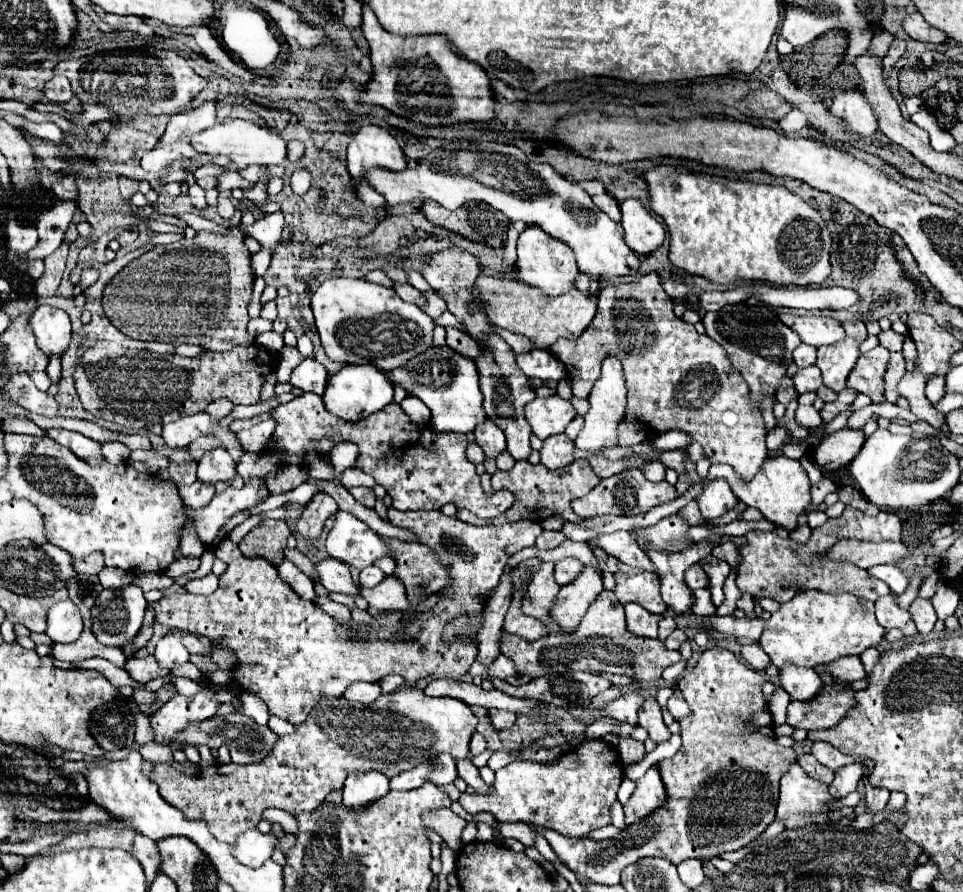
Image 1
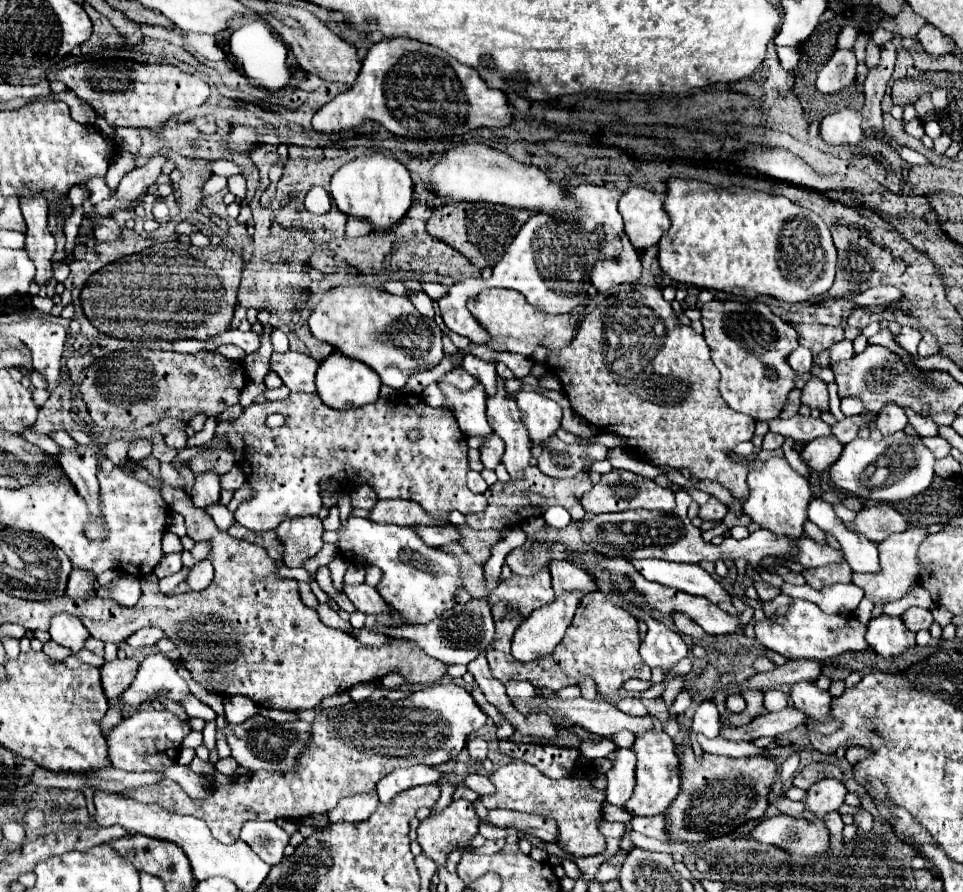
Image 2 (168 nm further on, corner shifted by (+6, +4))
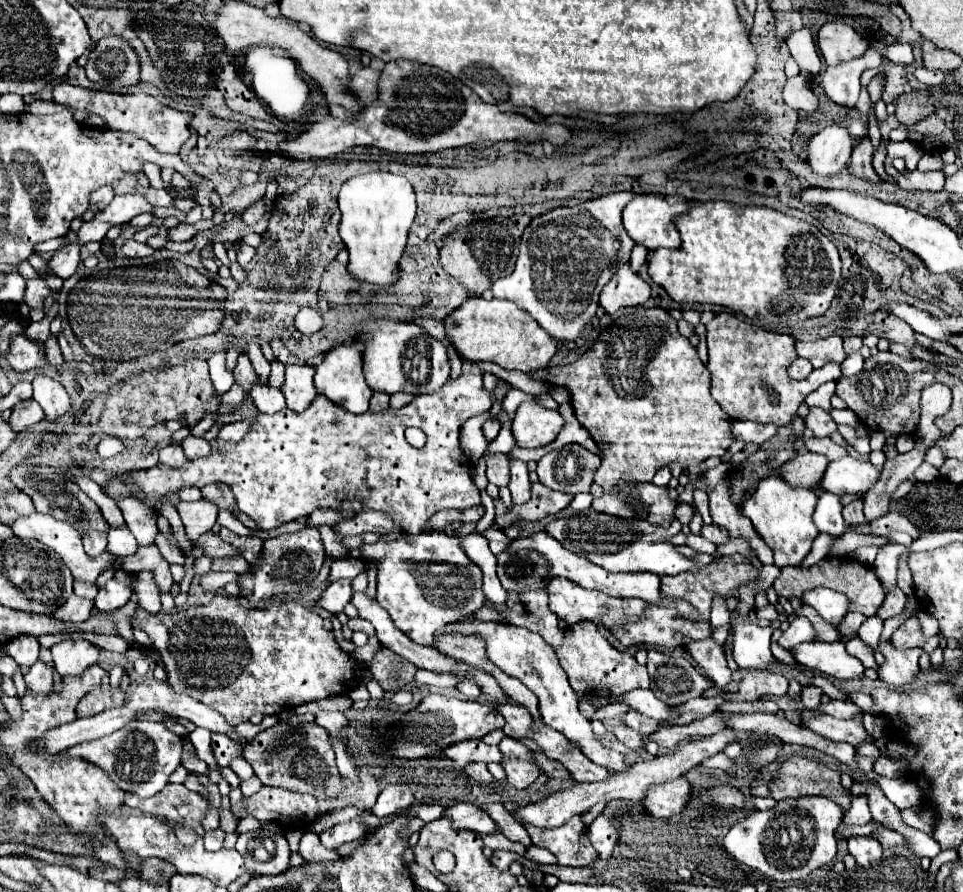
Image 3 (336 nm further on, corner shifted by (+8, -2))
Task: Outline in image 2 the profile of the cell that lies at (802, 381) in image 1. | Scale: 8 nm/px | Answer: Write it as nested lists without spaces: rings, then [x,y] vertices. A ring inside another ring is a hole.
[[[812,374],[812,378],[802,388],[802,404],[806,404],[808,408],[816,408],[816,410],[828,408],[828,386],[816,374]]]

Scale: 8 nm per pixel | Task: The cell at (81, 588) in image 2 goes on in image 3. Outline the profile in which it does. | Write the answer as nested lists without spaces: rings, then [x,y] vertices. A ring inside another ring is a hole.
[[[70,596],[68,602],[64,606],[60,606],[52,616],[54,616],[54,620],[60,620],[60,622],[84,622],[84,620],[88,620],[92,608],[94,608],[92,600]]]

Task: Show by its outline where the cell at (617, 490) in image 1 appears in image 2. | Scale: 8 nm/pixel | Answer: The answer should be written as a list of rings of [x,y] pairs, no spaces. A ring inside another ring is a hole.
[[[612,470],[608,474],[602,474],[600,482],[596,482],[592,486],[592,490],[588,494],[582,496],[582,506],[586,512],[590,514],[604,514],[604,512],[622,512],[622,510],[638,510],[638,508],[646,508],[646,510],[672,510],[674,508],[674,492],[670,488],[662,488],[658,486],[654,480],[642,480],[640,476],[626,472],[626,470]]]

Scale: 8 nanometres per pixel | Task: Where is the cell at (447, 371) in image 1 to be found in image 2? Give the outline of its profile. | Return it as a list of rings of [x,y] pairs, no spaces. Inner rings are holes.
[[[476,382],[476,388],[470,388],[468,392],[452,388],[452,384],[438,384],[446,396],[442,408],[452,412],[466,436],[486,436],[492,432],[490,424],[486,422],[486,392],[482,382]]]

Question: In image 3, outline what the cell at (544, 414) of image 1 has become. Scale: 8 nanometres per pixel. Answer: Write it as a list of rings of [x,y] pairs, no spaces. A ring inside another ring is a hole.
[[[522,404],[512,422],[512,436],[520,448],[542,448],[556,440],[564,418],[540,404]]]

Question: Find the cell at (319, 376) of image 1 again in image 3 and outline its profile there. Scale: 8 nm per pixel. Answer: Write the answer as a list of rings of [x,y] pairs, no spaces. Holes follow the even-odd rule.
[[[286,366],[286,380],[282,386],[282,394],[286,398],[286,404],[294,412],[306,410],[312,400],[316,398],[316,388],[314,388],[314,368],[312,366]]]

